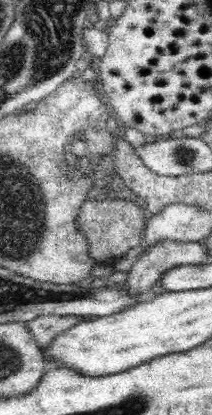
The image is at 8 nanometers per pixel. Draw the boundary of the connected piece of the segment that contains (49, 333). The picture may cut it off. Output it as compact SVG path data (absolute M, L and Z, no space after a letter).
M38 316L31 321L25 321L25 327L30 331L30 336L37 343L37 347L41 351L46 351L46 348L50 347L49 343L53 342L58 334L74 327L81 320L82 317L77 316Z

